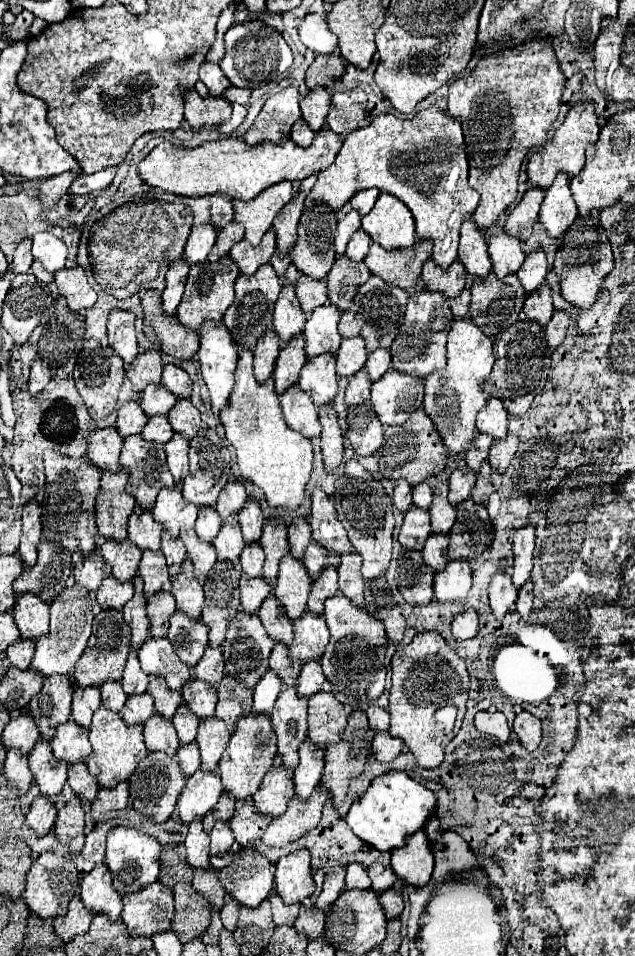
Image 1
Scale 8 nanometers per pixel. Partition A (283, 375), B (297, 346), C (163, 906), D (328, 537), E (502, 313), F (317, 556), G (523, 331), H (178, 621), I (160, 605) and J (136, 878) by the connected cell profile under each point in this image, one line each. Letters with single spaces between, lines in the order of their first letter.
A B
C
D
E
F
G
H
I
J

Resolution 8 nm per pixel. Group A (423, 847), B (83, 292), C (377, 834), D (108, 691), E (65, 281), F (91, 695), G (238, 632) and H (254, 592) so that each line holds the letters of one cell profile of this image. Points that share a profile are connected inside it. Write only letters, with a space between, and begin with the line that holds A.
A
B E
C
D
F
G
H

